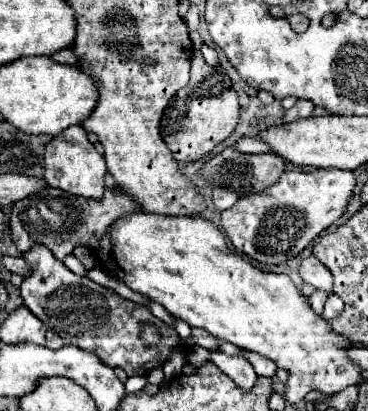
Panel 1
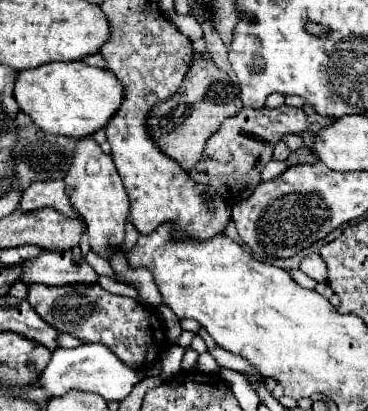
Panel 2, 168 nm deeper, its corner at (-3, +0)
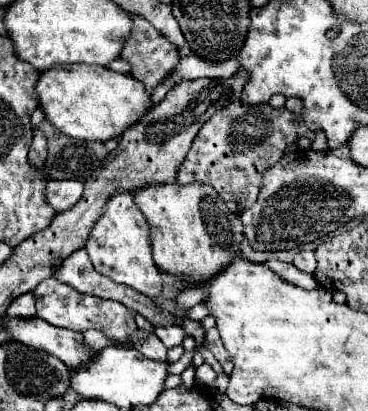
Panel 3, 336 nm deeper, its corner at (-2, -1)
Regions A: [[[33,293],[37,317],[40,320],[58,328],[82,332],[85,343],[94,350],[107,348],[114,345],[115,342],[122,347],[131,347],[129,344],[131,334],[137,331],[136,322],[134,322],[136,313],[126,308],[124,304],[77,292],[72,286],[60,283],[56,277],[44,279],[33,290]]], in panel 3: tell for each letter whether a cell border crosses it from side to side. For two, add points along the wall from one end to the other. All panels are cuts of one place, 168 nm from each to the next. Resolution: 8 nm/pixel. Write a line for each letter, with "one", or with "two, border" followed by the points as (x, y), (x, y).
A: two, border (82, 332), (94, 328), (100, 330), (114, 342)

